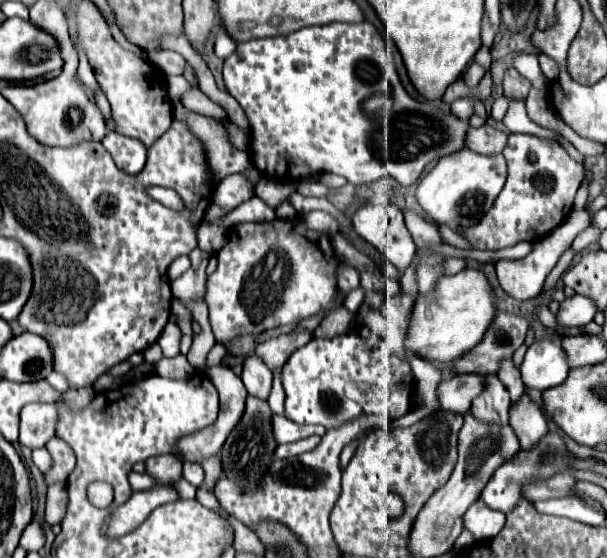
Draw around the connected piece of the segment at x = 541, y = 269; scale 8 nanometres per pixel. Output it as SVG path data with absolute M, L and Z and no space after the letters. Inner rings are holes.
M570 212L566 216L566 220L554 228L550 234L546 234L546 238L538 240L534 250L526 256L526 258L520 258L520 260L498 260L496 262L496 276L498 276L498 282L502 286L502 290L516 298L516 300L528 300L528 298L536 298L544 286L544 280L546 276L550 274L550 270L556 266L558 258L564 254L564 250L572 244L572 240L578 236L580 230L584 230L588 226L588 212Z

